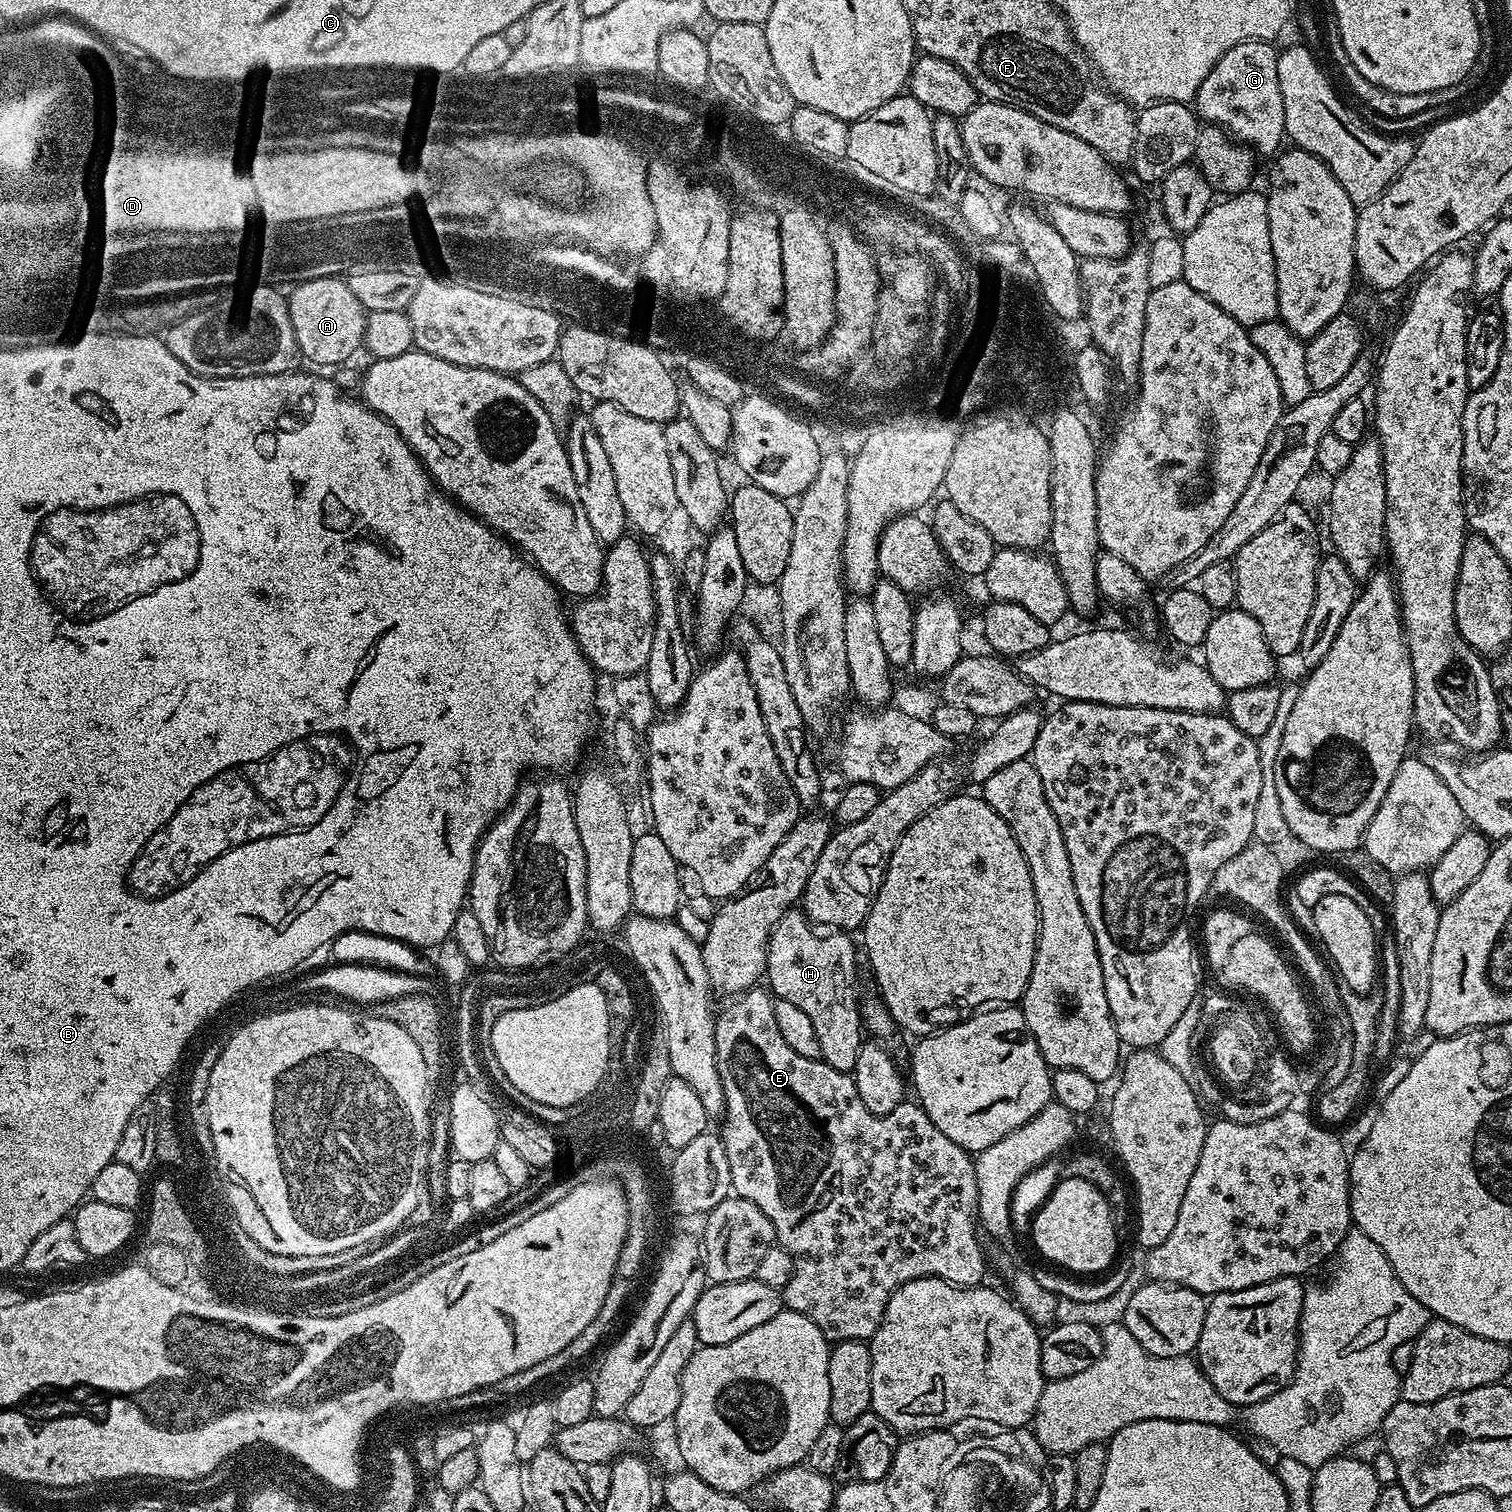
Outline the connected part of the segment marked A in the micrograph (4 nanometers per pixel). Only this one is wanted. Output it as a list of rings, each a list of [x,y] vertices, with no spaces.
[[[335,276],[314,278],[297,283],[287,293],[288,313],[294,326],[294,338],[300,347],[301,357],[316,364],[343,365],[364,343],[364,307],[350,294],[347,283]]]

